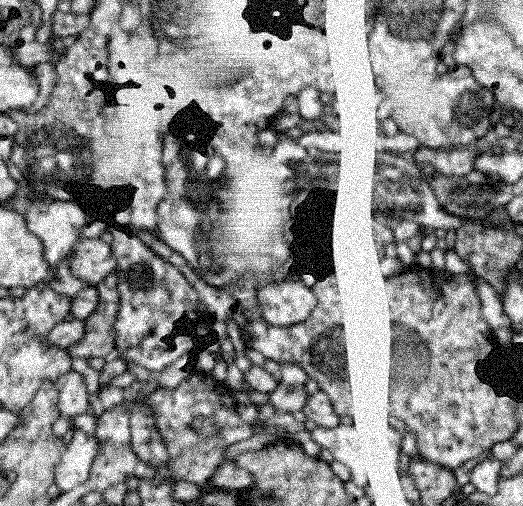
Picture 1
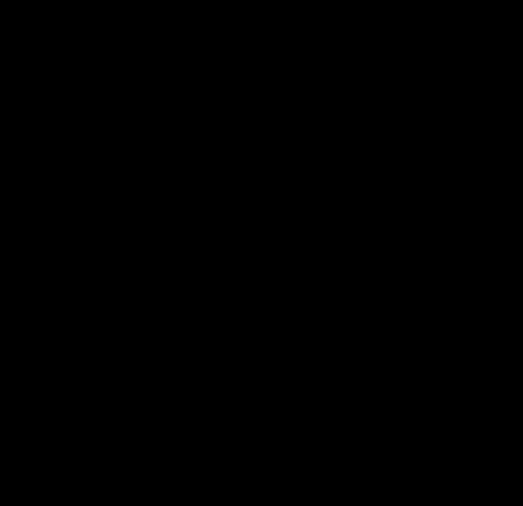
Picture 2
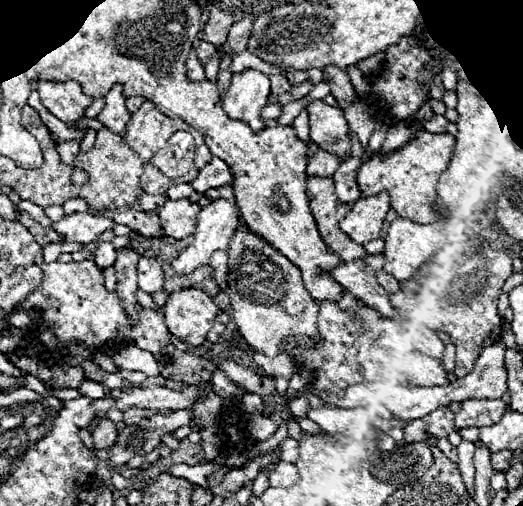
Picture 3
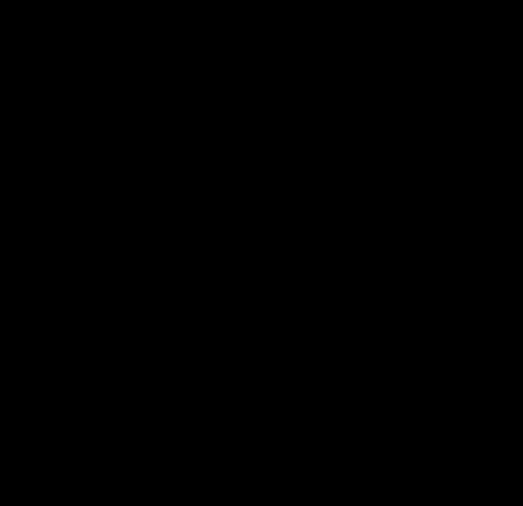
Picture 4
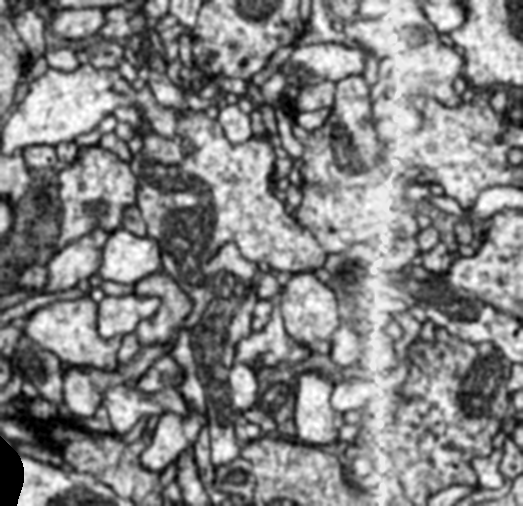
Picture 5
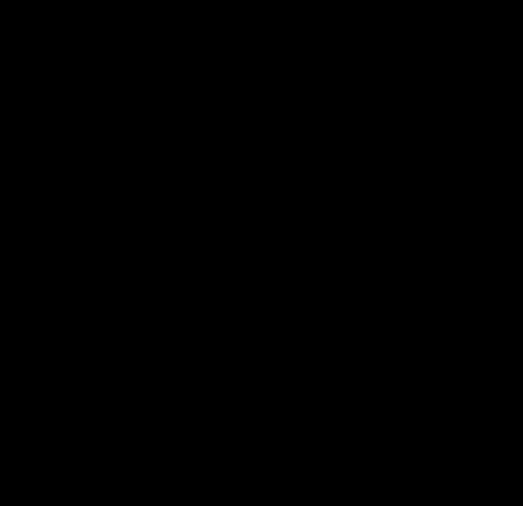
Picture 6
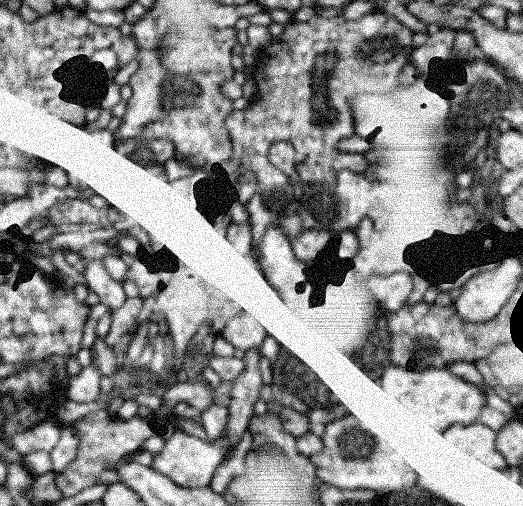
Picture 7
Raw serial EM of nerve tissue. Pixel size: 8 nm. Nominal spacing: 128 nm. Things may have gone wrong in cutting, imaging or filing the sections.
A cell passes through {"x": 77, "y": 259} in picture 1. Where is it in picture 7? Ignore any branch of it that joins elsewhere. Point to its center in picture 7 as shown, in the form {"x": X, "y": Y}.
{"x": 336, "y": 208}

